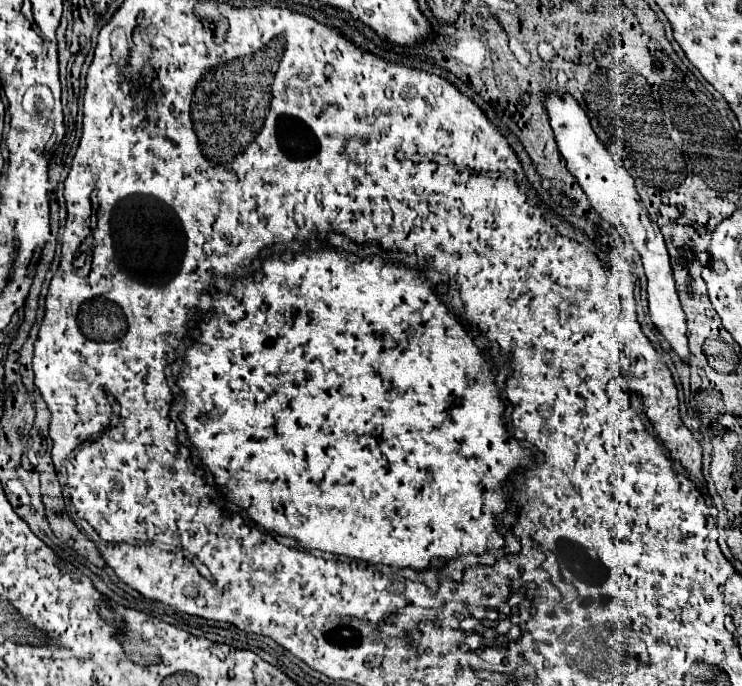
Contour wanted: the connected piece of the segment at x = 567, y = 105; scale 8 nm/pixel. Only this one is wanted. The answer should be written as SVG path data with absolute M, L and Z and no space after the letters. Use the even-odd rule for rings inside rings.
M548 93L544 107L548 111L558 149L568 163L568 171L574 175L574 179L586 193L590 205L608 223L610 223L610 217L618 217L618 221L622 223L622 227L626 229L632 241L632 247L640 253L644 271L648 277L648 307L650 307L652 323L660 331L660 335L672 345L674 353L688 365L690 351L688 351L688 337L686 337L686 317L684 317L684 311L682 311L682 305L674 287L670 255L666 251L666 243L658 225L650 219L634 187L632 175L610 157L610 151L600 143L594 129L590 127L590 119L582 111L582 107L574 101L574 97L570 95L558 97L554 93Z

